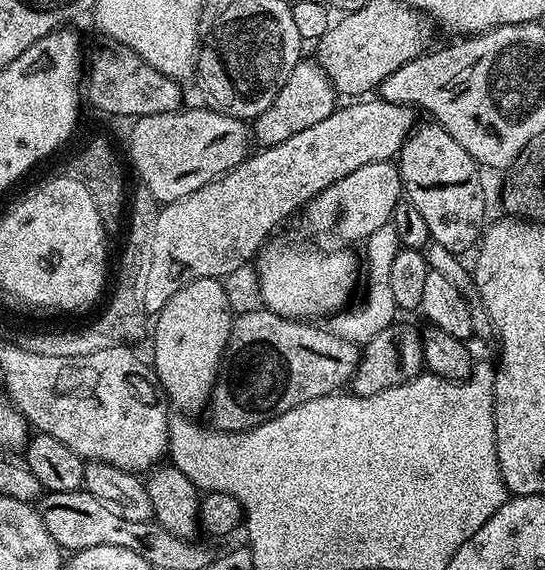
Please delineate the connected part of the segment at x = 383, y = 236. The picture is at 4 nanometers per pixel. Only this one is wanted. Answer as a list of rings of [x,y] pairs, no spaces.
[[[391,223],[379,227],[377,231],[372,231],[372,235],[364,242],[364,248],[366,248],[366,257],[364,253],[364,265],[366,261],[364,289],[366,285],[366,294],[363,295],[362,301],[355,300],[349,307],[333,314],[328,321],[328,328],[336,335],[340,335],[340,339],[348,339],[359,347],[370,341],[372,335],[384,331],[384,327],[394,324],[396,320],[399,307],[392,295],[392,282],[388,275],[392,272],[392,263],[403,246],[400,236],[396,233],[396,227]]]

